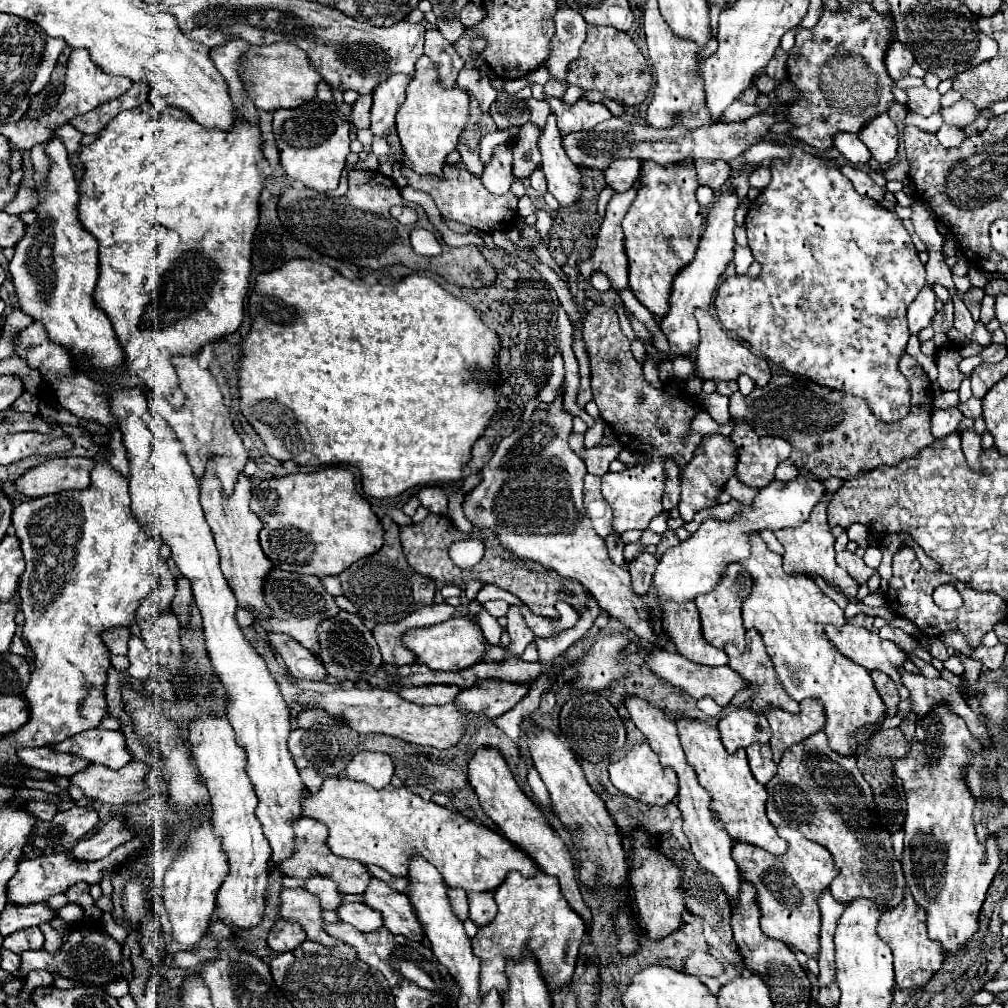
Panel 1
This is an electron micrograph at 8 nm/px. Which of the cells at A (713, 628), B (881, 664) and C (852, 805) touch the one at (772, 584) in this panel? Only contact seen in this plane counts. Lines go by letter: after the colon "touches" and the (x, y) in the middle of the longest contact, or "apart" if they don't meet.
A: touches (745, 594)
B: touches (839, 648)
C: touches (836, 749)

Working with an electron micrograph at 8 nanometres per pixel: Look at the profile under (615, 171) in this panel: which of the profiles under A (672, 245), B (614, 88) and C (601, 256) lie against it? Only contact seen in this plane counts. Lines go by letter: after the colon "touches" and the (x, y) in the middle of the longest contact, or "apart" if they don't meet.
A: touches (639, 171)
B: apart
C: touches (628, 189)

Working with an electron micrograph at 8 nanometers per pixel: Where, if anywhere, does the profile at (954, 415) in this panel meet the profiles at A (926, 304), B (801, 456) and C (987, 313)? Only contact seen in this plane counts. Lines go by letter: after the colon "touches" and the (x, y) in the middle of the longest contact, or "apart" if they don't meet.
A: apart
B: touches (930, 425)
C: apart

